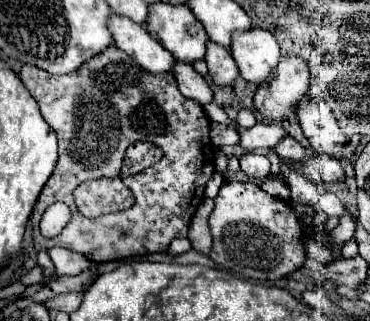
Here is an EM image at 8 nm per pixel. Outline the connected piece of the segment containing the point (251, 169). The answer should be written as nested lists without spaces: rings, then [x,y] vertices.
[[[245,153],[241,159],[241,169],[243,173],[247,173],[253,181],[263,181],[269,173],[271,173],[271,163],[265,155],[259,153]]]

